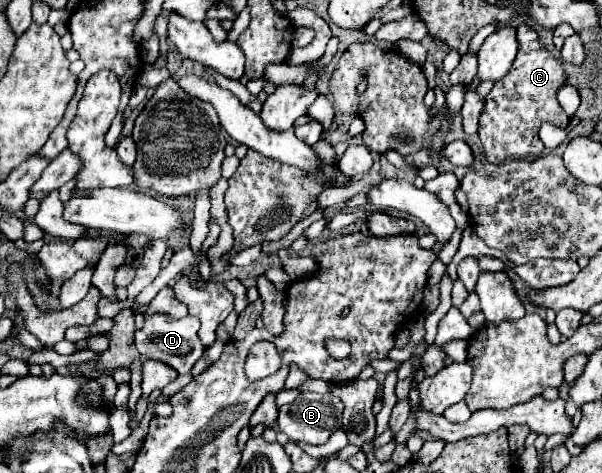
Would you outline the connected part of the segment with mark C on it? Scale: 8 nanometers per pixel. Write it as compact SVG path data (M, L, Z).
M522 24L518 26L518 56L508 70L508 74L490 90L486 96L486 108L480 116L478 136L486 150L486 158L492 164L504 164L508 160L520 160L528 156L540 156L544 150L538 130L544 122L566 128L570 118L560 108L556 94L566 84L568 74L564 72L560 60L546 50L538 34Z

